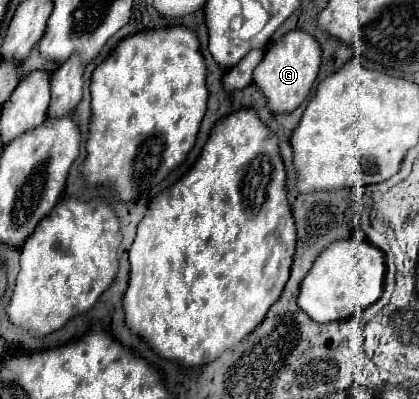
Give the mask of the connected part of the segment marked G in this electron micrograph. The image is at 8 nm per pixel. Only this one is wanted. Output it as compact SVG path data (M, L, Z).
M288 31L280 41L276 41L264 55L262 63L254 69L254 85L260 87L268 101L268 109L274 113L292 113L310 93L320 69L320 45L318 41L300 31Z

